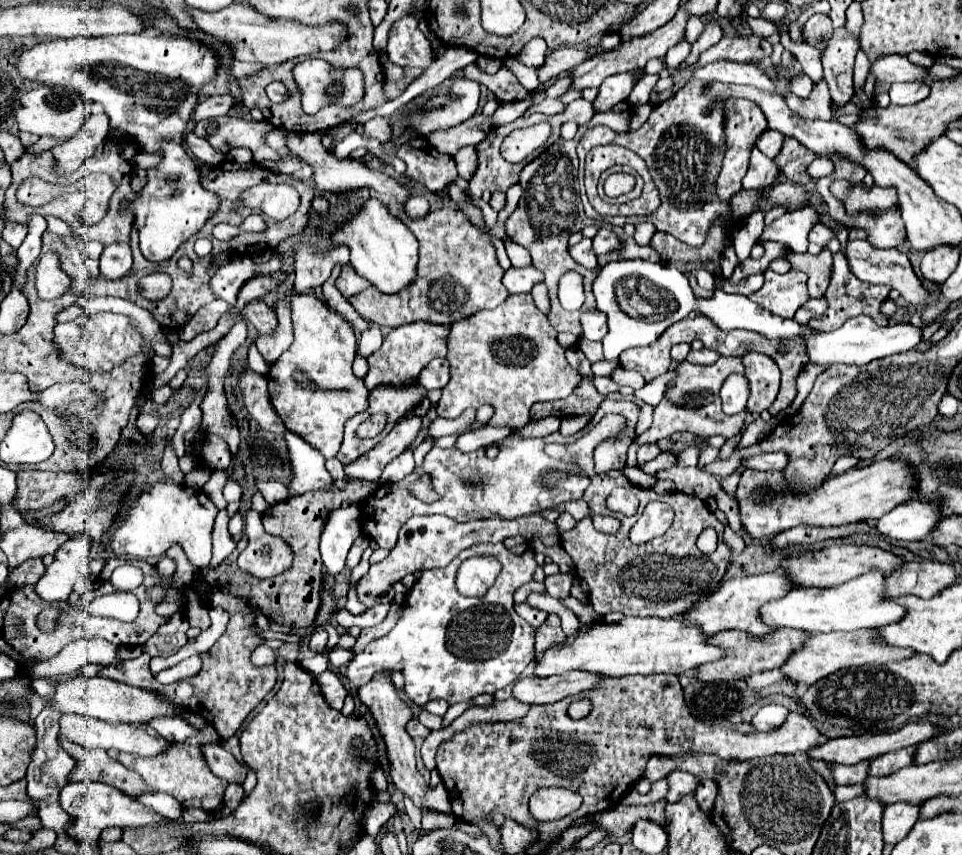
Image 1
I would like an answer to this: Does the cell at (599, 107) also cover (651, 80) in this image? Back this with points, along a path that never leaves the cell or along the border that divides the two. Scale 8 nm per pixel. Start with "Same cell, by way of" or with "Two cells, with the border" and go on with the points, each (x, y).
Two cells, with the border (628, 100), (635, 86), (635, 83), (641, 76)

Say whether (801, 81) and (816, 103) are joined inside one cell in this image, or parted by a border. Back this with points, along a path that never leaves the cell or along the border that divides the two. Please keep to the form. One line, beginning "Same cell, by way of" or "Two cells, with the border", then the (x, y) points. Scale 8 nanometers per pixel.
Two cells, with the border (790, 92), (802, 99), (807, 99), (807, 96), (812, 94), (815, 83)

